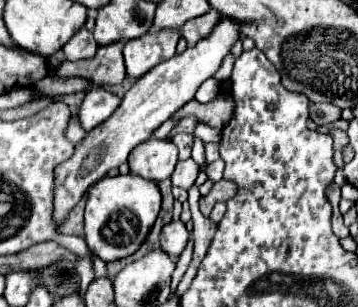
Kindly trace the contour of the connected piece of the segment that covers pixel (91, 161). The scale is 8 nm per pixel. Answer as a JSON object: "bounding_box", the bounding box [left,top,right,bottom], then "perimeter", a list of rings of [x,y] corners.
{"bounding_box":[52,17,240,227],"perimeter":[[[222,17],[214,27],[214,33],[210,33],[206,41],[200,41],[196,47],[186,49],[182,55],[174,55],[172,59],[156,65],[128,89],[116,113],[110,115],[102,125],[88,131],[86,137],[80,143],[76,143],[74,155],[54,169],[54,199],[52,199],[54,227],[66,221],[68,213],[76,207],[76,203],[82,199],[82,195],[88,191],[90,185],[106,177],[110,169],[126,163],[126,157],[136,145],[150,139],[152,133],[166,119],[170,119],[178,109],[182,109],[188,101],[194,99],[196,89],[216,73],[222,59],[230,53],[238,37],[240,37],[238,23]]]}

